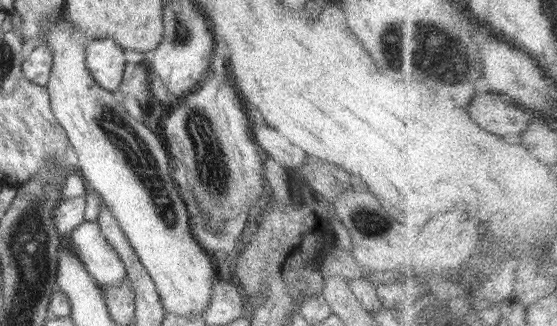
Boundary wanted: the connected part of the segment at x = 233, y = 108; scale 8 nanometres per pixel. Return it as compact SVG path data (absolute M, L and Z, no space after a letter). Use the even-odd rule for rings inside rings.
M211 71L206 80L200 84L200 88L196 88L192 94L188 94L178 99L176 106L171 106L172 112L170 116L162 118L162 136L164 142L168 146L168 150L172 150L172 156L182 160L188 174L188 188L192 190L192 194L196 194L196 198L200 200L200 206L204 208L204 221L216 224L216 232L213 237L209 235L210 230L205 233L206 228L198 222L192 224L197 239L203 241L204 244L213 251L217 251L219 247L219 237L224 233L224 222L234 218L236 214L242 212L246 200L263 200L262 194L264 184L266 184L263 174L263 161L256 150L256 141L252 140L253 123L248 116L247 105L242 100L241 95L234 84L231 82L229 73L224 75L217 75Z

